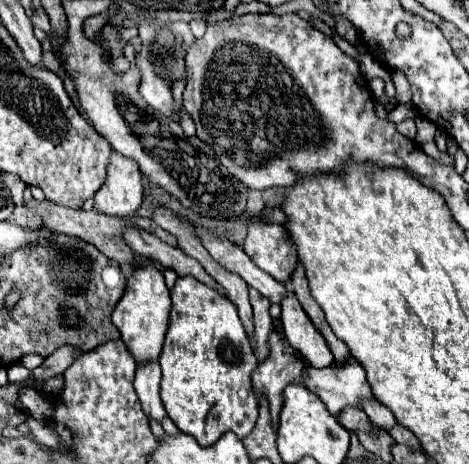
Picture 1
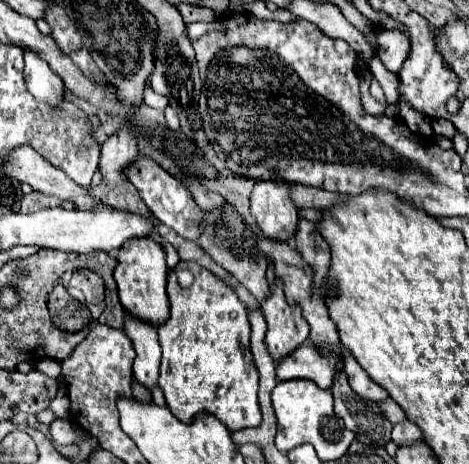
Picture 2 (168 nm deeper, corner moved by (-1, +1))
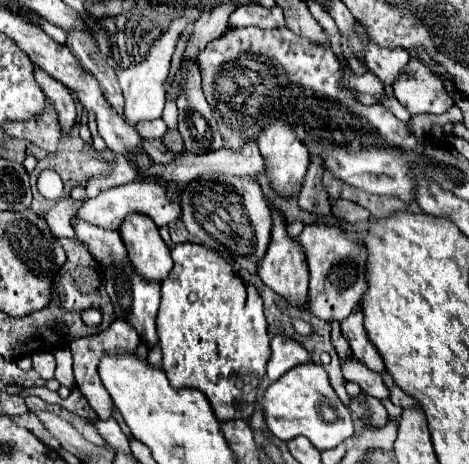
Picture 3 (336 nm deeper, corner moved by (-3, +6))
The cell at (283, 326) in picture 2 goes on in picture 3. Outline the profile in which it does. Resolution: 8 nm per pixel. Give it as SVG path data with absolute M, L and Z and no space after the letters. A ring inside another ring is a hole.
M273 212L271 244L269 244L267 256L259 262L257 274L263 280L263 284L267 288L271 288L277 296L281 296L283 300L287 300L287 304L297 306L301 310L305 308L305 304L307 304L307 282L309 282L309 270L307 270L305 254L299 248L299 244L287 236L287 224L283 222L283 218L277 212Z

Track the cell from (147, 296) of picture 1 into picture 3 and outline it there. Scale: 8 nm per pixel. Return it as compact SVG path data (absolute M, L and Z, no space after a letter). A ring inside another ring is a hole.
M131 214L121 224L119 234L127 248L127 258L135 268L135 274L143 276L147 282L161 284L171 272L173 260L153 220L141 214Z

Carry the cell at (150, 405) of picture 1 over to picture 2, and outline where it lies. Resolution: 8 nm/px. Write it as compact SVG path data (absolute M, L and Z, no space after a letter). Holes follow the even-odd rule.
M125 311L123 331L131 339L137 351L133 373L147 389L151 389L159 379L159 361L161 361L161 347L159 347L157 331L153 325L139 321L127 311Z

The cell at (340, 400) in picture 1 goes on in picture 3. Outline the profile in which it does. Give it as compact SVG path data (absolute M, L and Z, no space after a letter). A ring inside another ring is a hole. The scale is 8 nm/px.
M275 336L271 340L271 358L267 362L267 376L271 382L281 378L287 370L311 362L311 354L289 336Z

